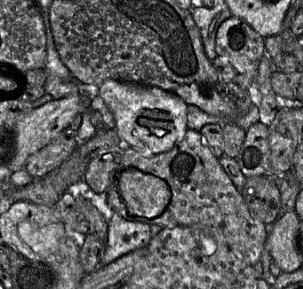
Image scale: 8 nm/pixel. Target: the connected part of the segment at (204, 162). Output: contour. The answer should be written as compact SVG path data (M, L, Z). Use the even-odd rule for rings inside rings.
M187 129L171 150L157 155L144 154L123 145L121 168L118 173L127 168L135 168L164 179L171 191L170 202L165 211L156 218L132 216L114 179L106 192L106 202L112 212L127 220L140 221L149 225L156 224L162 228L176 226L214 228L241 261L251 266L261 261L269 226L251 214L241 192L225 173L218 158L204 142L199 131Z

